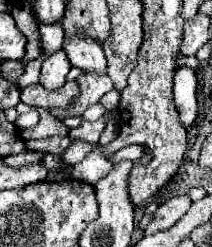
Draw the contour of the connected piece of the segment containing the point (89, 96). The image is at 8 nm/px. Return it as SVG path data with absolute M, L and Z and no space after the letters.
M80 75L78 77L78 85L82 89L82 95L76 99L76 103L70 107L70 109L56 109L52 111L54 117L60 117L60 119L66 119L66 117L80 117L84 113L86 107L94 105L100 101L102 95L106 95L114 83L108 79L108 75Z

